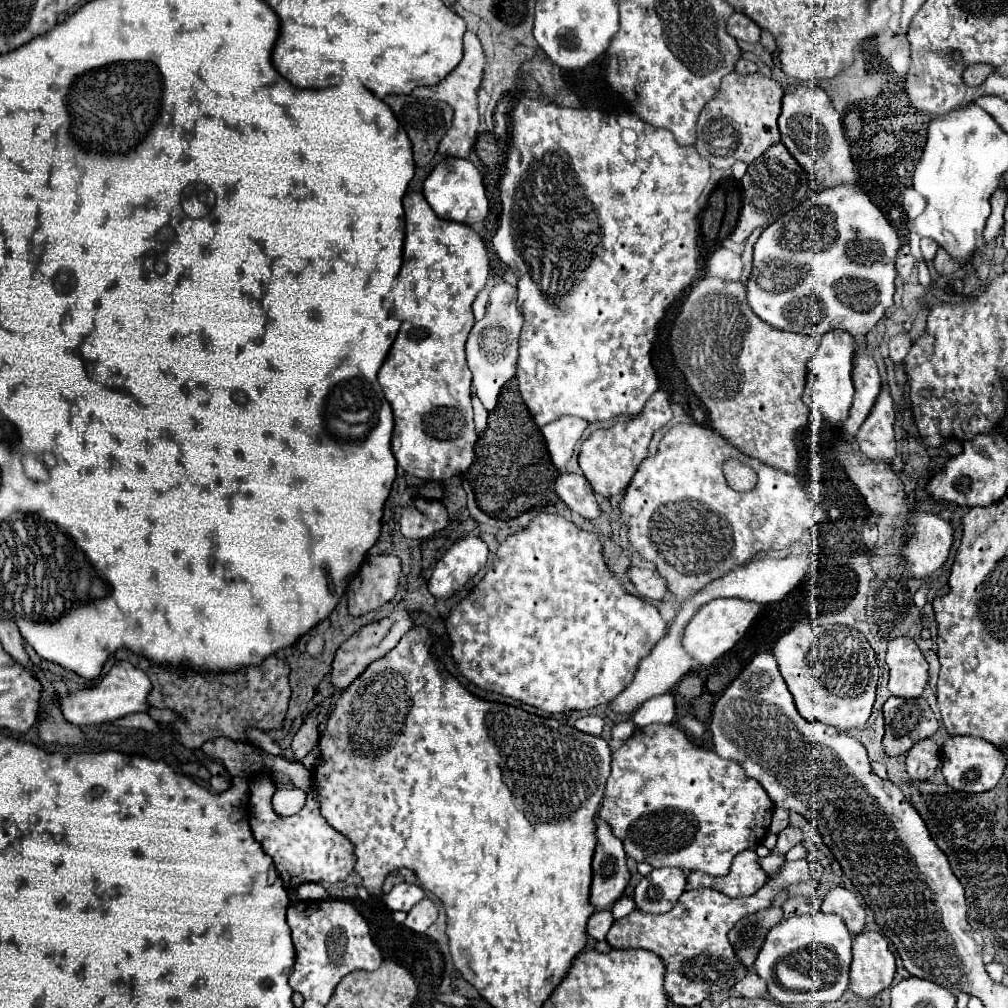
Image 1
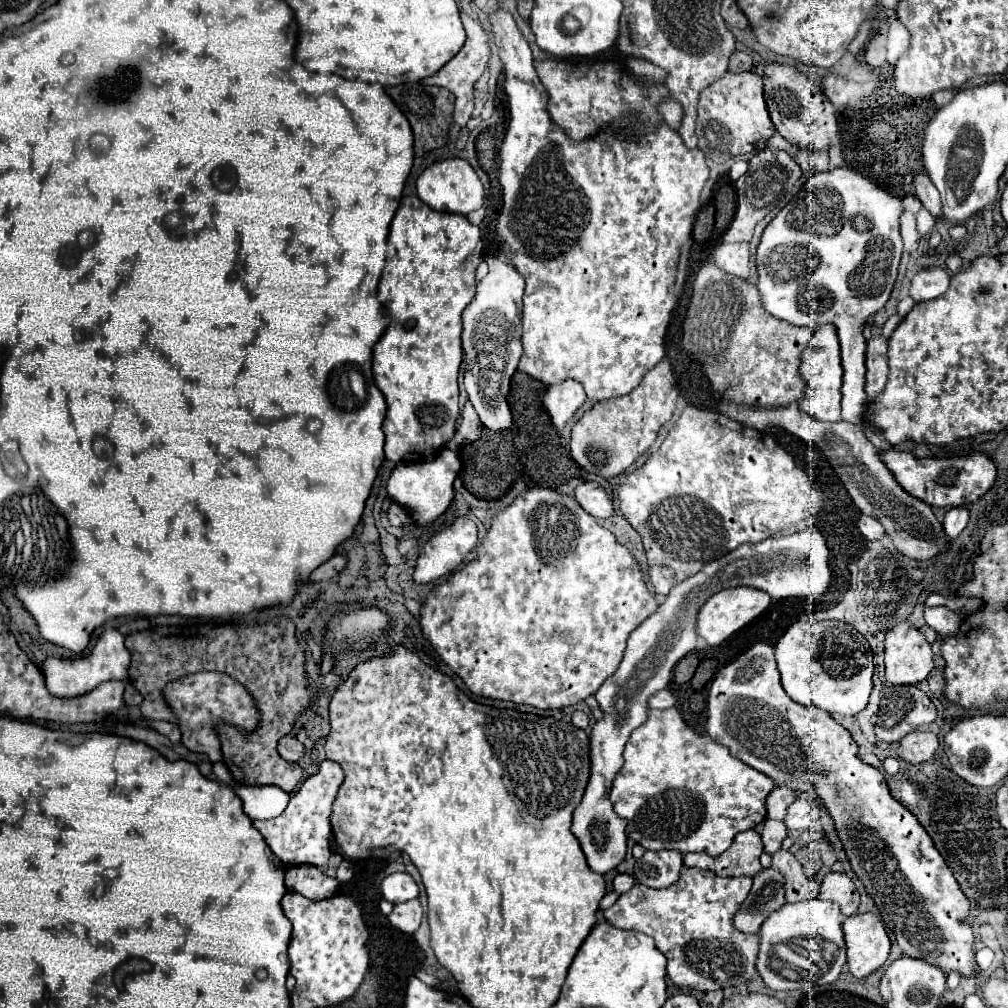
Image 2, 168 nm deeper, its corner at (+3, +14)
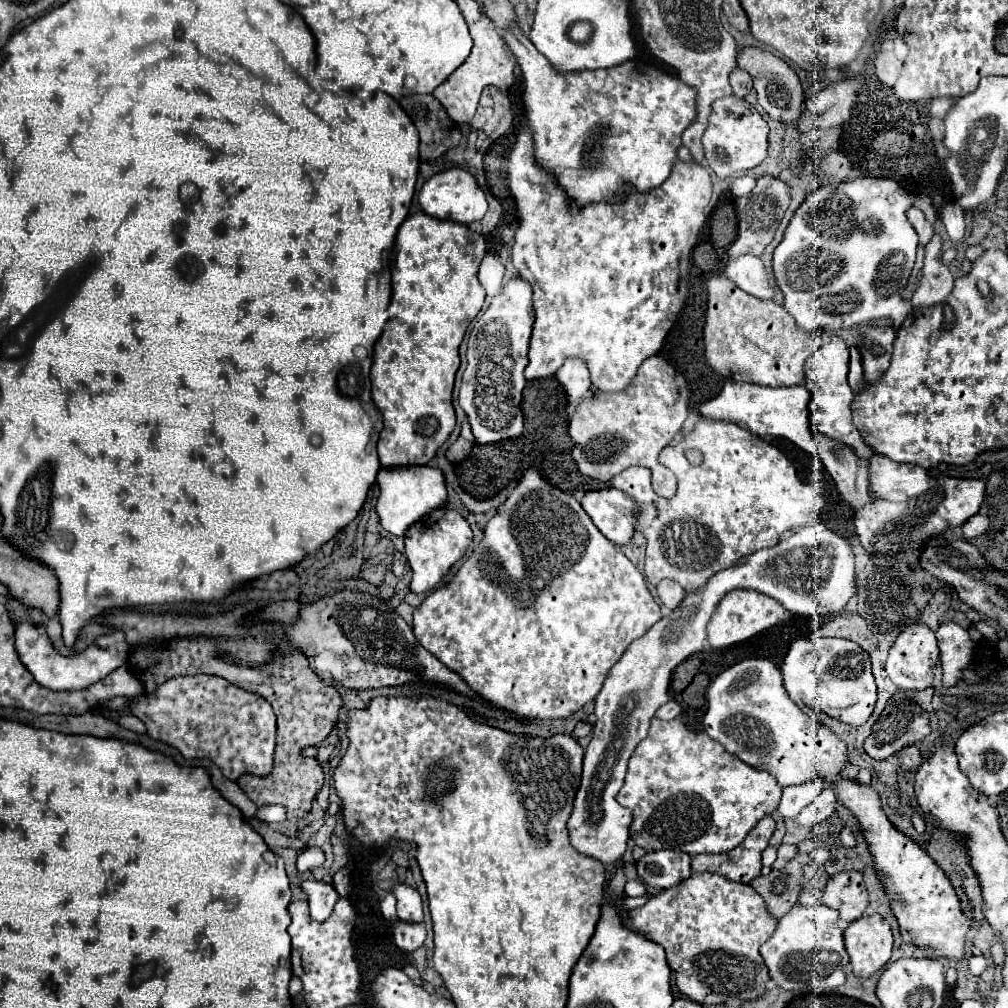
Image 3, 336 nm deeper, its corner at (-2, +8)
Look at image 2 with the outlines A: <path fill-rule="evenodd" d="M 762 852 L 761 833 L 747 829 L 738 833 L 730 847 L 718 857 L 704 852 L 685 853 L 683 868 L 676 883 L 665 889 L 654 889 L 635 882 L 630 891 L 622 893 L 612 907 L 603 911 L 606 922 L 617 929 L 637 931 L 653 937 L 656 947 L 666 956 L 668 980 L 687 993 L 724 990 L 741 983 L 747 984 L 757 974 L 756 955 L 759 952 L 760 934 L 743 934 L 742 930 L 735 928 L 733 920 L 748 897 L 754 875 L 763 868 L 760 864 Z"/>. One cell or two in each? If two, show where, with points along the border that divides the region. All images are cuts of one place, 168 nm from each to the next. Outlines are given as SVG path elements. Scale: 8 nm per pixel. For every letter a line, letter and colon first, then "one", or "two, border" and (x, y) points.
A: two, border (683, 866), (705, 868), (722, 876), (747, 875), (752, 878)

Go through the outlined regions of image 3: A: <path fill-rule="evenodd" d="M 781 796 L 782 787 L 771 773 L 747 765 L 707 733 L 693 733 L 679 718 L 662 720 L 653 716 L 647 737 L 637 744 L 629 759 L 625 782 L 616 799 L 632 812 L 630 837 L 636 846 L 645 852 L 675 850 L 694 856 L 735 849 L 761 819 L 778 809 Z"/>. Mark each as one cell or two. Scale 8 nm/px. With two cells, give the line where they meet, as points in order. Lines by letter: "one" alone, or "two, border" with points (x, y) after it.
A: one

